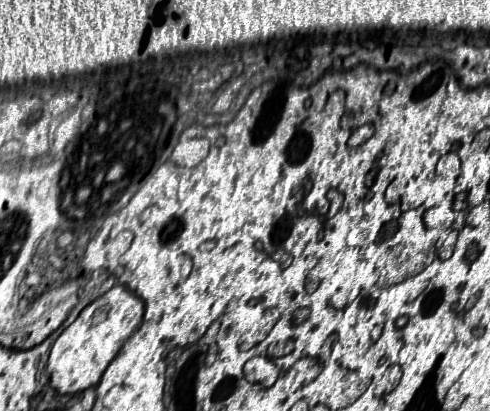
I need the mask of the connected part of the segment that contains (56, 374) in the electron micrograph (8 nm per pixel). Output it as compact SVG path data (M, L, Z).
M116 284L104 296L88 304L80 312L80 316L58 336L50 350L46 372L52 388L58 394L78 394L86 388L96 386L122 344L140 326L142 316L144 302L122 284Z

